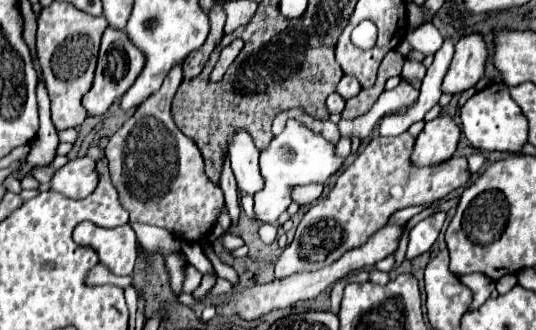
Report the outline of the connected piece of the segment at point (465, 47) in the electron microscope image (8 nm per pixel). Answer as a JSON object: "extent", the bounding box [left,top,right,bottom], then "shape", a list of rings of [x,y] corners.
{"extent":[443,32,487,94],"shape":[[[471,32],[461,38],[455,46],[455,56],[449,66],[449,72],[443,78],[443,92],[459,94],[467,88],[473,88],[477,80],[485,74],[487,56],[487,44],[481,34]]]}

